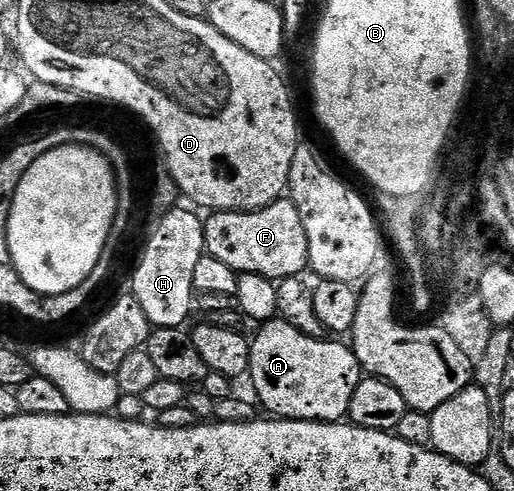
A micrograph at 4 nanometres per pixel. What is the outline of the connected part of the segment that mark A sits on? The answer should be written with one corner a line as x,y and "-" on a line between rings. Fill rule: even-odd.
282,319
267,321
264,328
255,333
251,341
252,353
248,363
247,375
252,376
252,388
256,391
255,399
269,408
271,415
286,420
319,420
321,422
340,422
348,415
350,398
354,398
354,390
360,385
362,369
358,358
347,343
339,344
339,339
310,338
302,334
302,330
294,330

